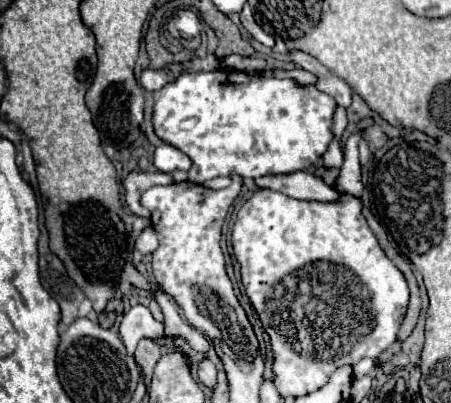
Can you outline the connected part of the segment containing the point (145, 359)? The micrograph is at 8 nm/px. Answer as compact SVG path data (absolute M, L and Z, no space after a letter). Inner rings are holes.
M141 339L139 345L137 345L137 351L135 351L135 361L137 365L141 365L143 369L143 381L145 385L149 385L151 381L151 373L153 373L153 365L157 363L157 357L159 357L159 351L173 351L173 349L179 349L175 345L159 345L157 341L151 341L149 345L149 339Z

